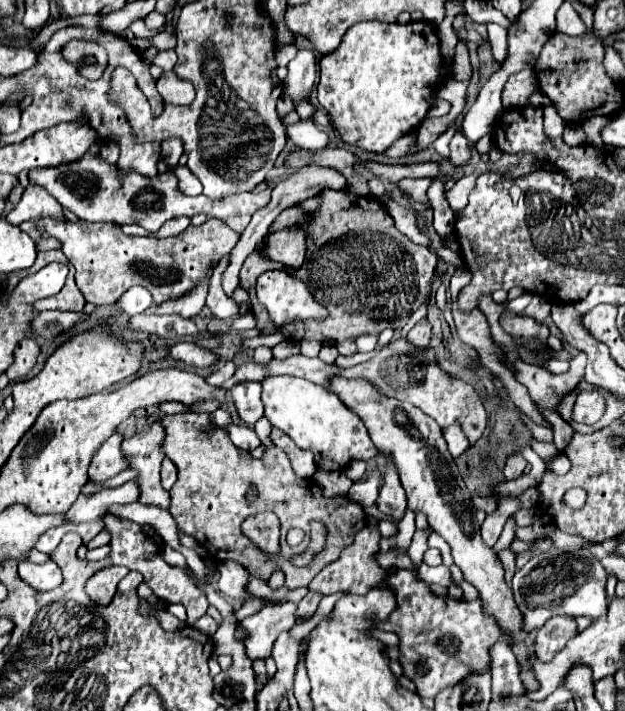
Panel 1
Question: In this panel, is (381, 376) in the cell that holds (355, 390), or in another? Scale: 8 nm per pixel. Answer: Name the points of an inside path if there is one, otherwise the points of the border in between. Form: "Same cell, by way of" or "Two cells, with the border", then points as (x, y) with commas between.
Two cells, with the border (327, 387), (330, 385), (330, 378), (335, 377), (368, 381), (379, 393), (387, 397), (397, 398), (399, 401), (412, 403), (423, 412)

